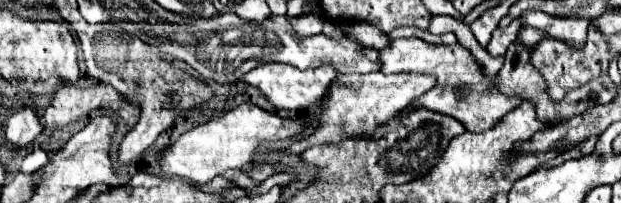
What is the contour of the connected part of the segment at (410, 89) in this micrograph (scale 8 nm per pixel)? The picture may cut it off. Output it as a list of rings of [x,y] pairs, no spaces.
[[[350,73],[350,75],[338,75],[332,87],[328,89],[328,101],[320,107],[318,119],[320,123],[314,127],[314,133],[308,135],[302,141],[292,143],[288,149],[290,153],[302,153],[304,149],[314,147],[316,143],[338,143],[344,135],[360,137],[360,135],[372,135],[378,125],[392,119],[398,111],[402,111],[412,99],[420,97],[424,91],[432,89],[436,85],[436,75],[384,75],[384,73]]]

